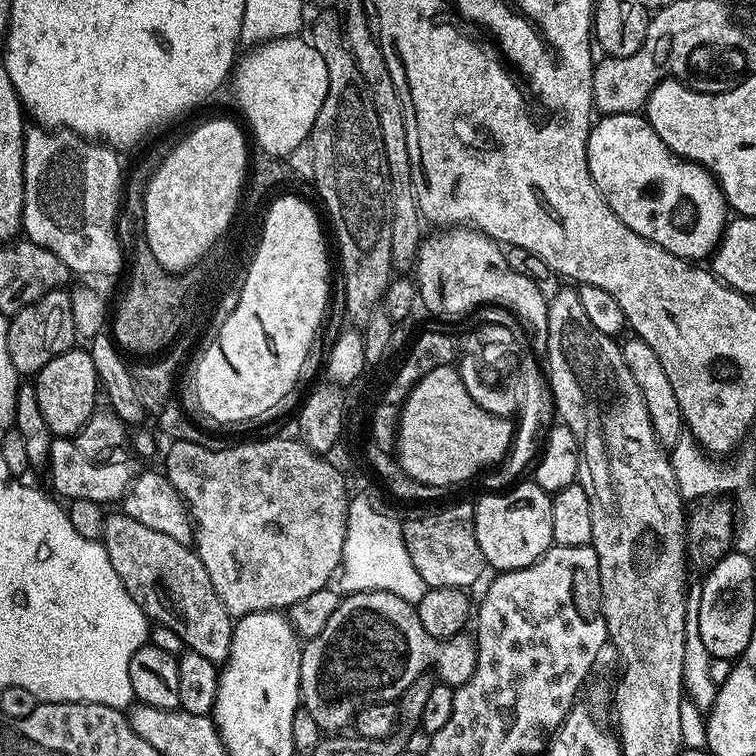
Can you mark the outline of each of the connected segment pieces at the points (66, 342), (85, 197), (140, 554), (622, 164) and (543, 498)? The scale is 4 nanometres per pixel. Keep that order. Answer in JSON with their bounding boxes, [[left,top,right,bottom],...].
[[8,290,77,374],[22,130,126,278],[102,510,233,662],[588,115,730,262],[475,482,553,572]]

